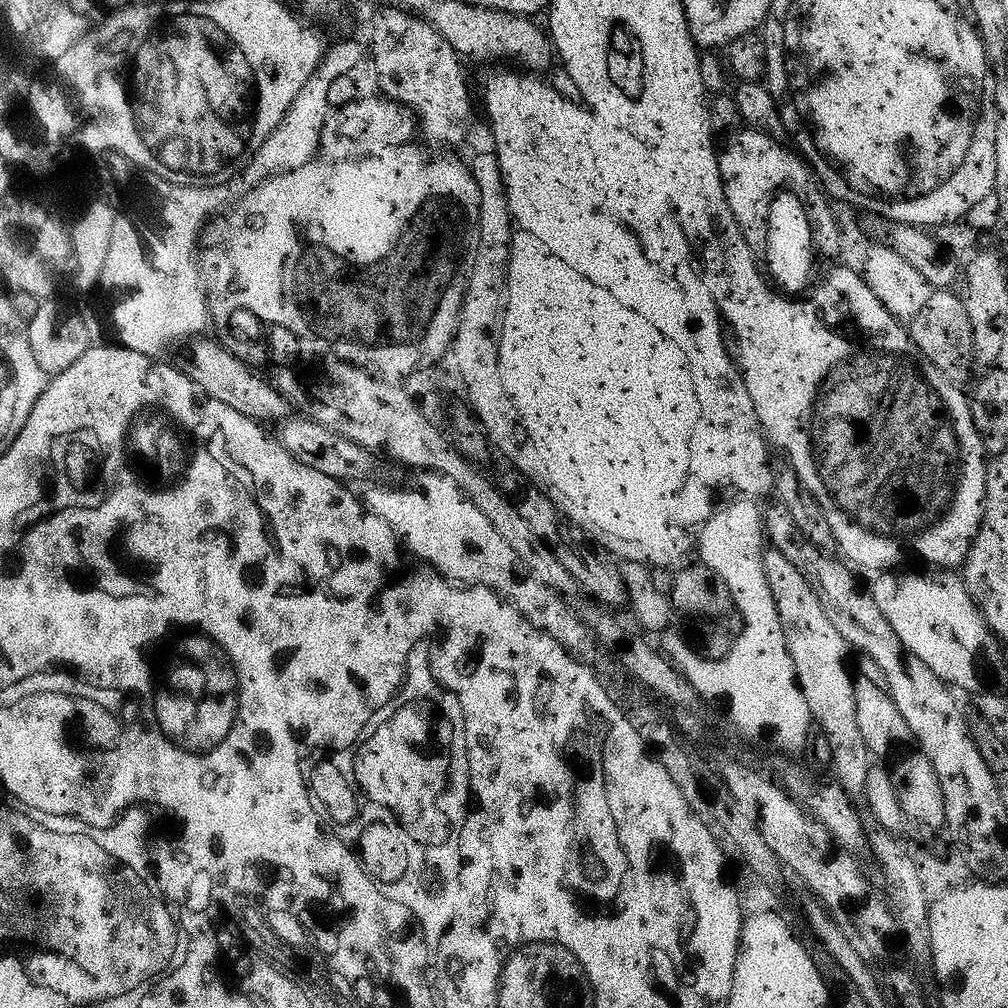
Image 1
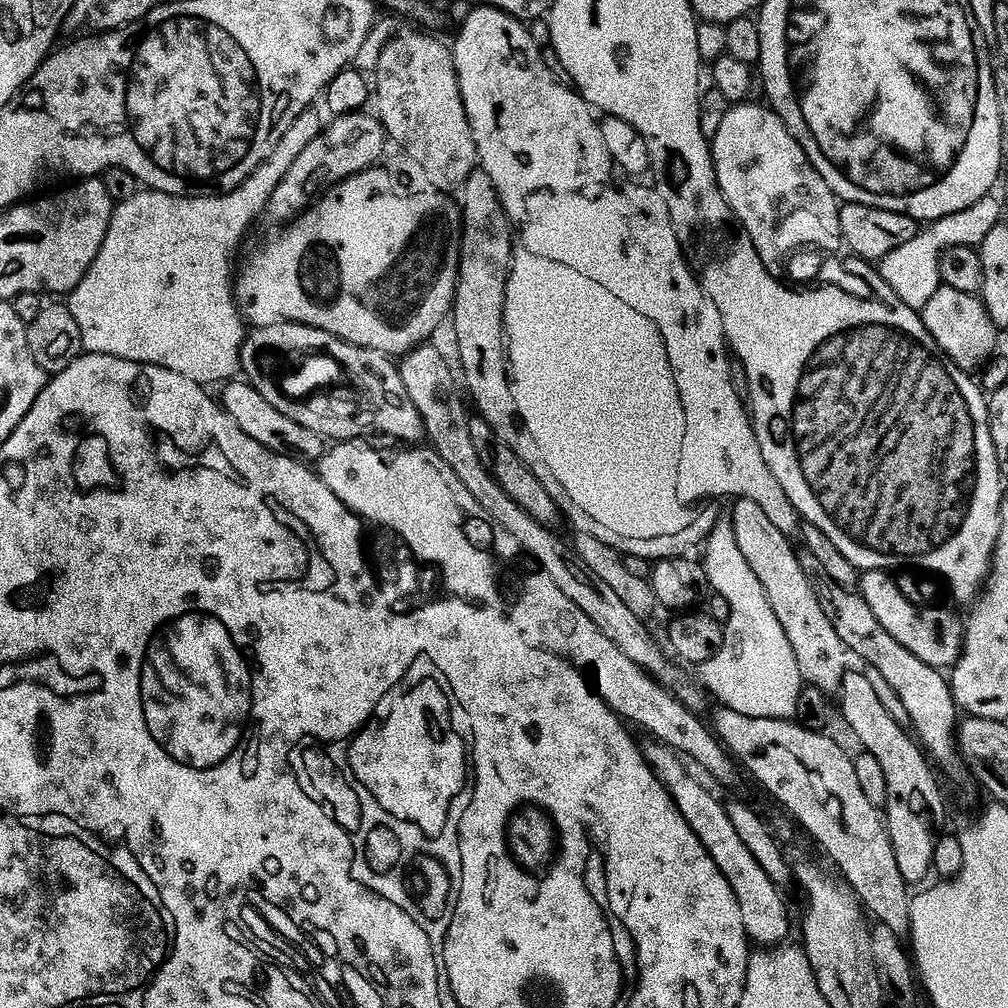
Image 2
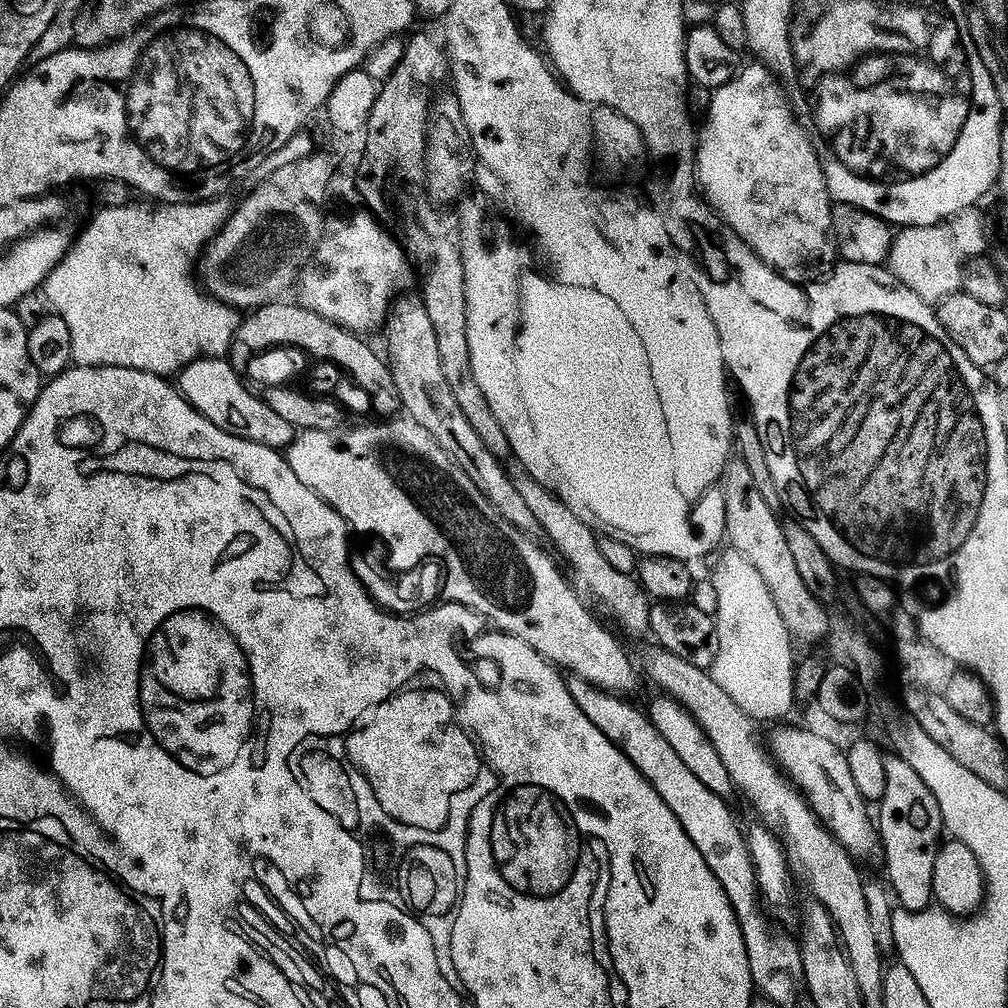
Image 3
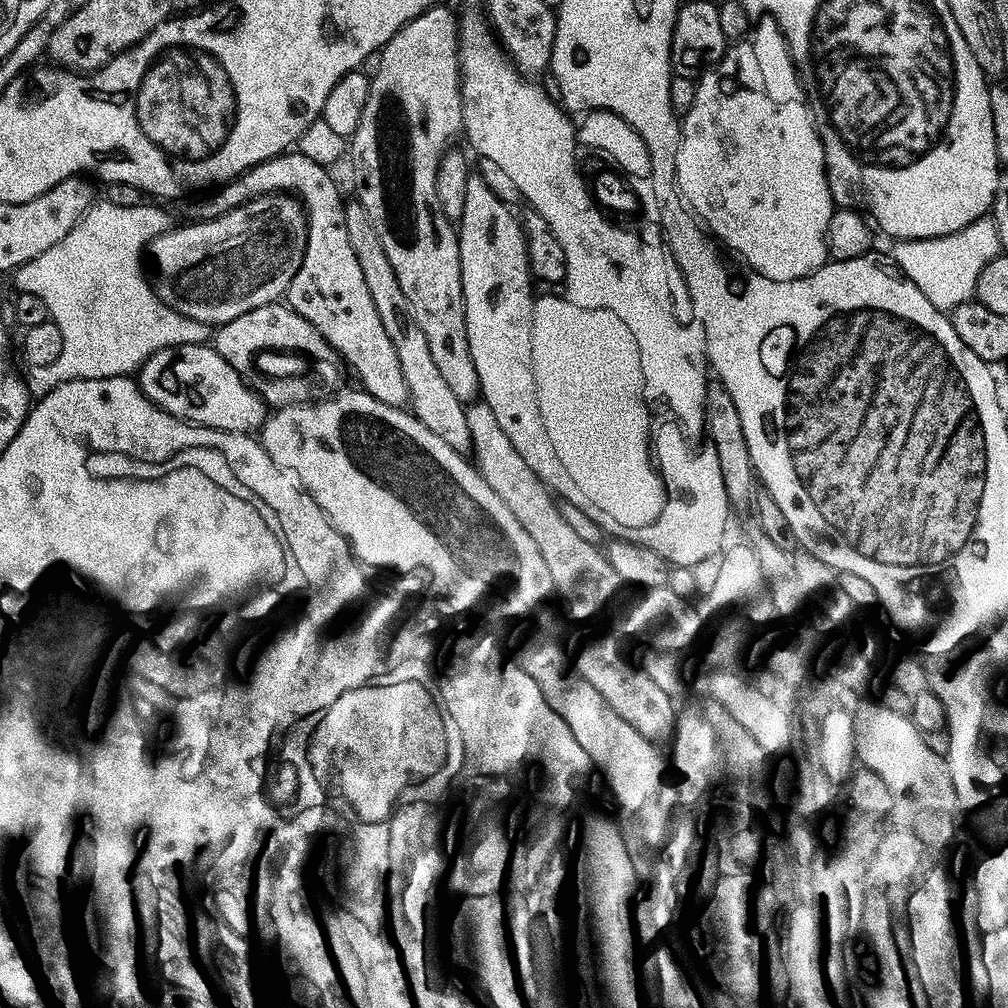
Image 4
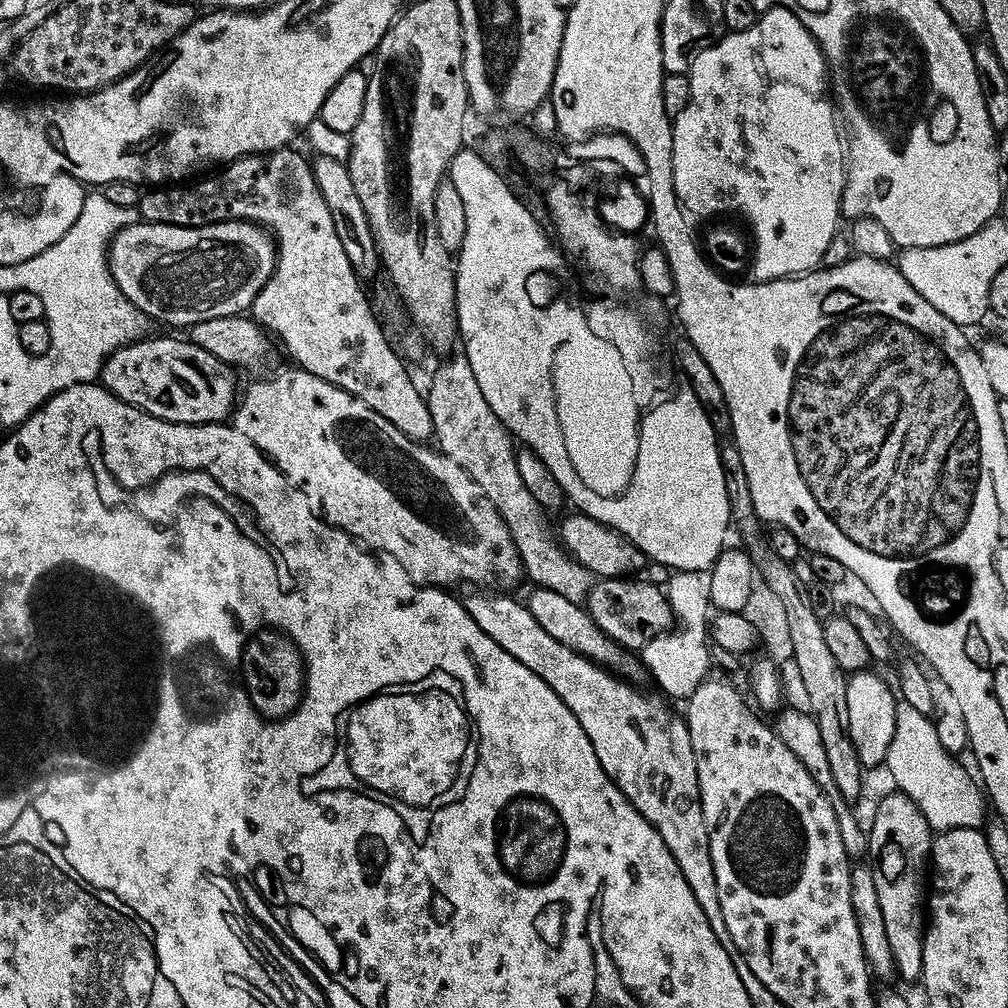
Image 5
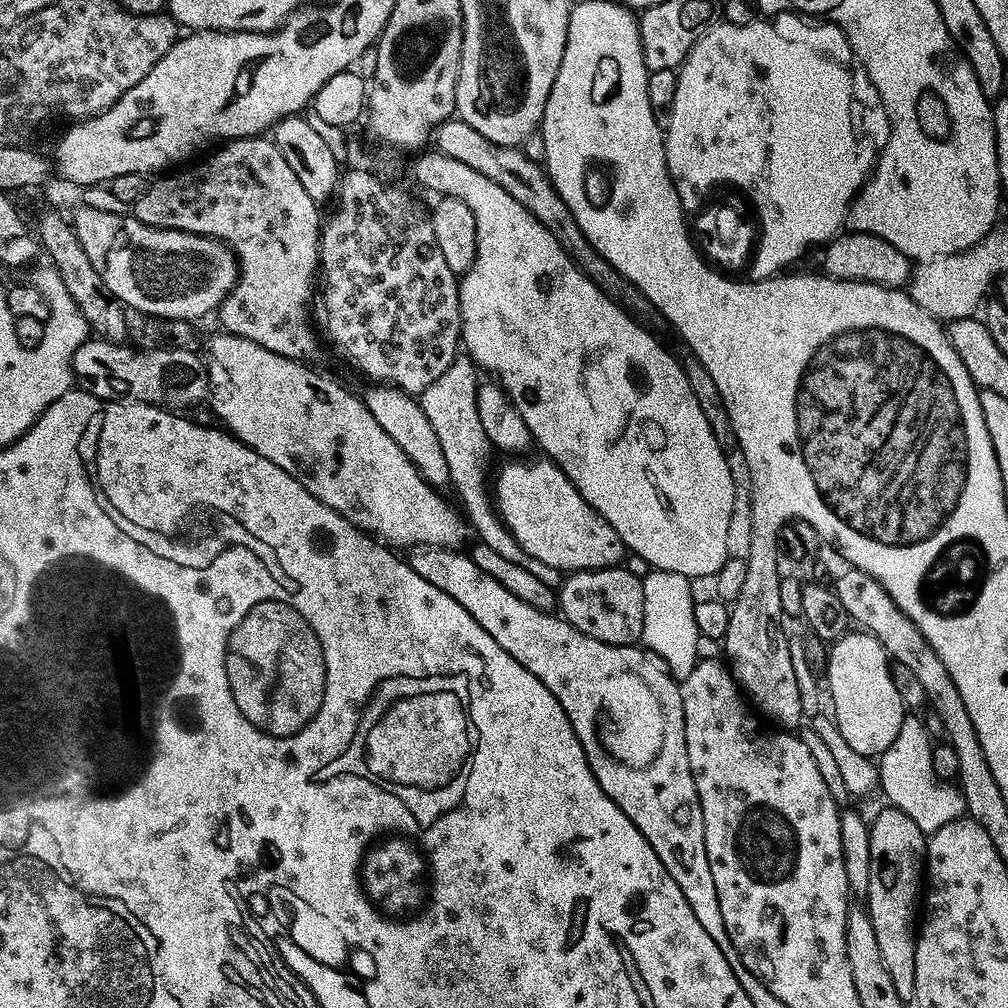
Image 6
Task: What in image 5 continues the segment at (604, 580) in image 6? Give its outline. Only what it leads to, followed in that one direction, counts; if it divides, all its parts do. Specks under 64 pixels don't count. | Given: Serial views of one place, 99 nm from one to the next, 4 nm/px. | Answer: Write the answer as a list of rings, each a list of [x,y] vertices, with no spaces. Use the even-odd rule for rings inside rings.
[[[600,578],[593,583],[588,591],[586,609],[593,622],[606,633],[614,642],[624,649],[641,650],[655,636],[660,636],[673,627],[674,619],[671,604],[665,596],[665,589],[656,584],[651,584],[644,578]]]

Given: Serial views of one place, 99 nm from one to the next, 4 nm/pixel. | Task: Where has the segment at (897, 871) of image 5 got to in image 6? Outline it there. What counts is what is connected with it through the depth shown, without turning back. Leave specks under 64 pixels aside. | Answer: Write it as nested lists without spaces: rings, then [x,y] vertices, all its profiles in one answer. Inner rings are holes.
[[[891,806],[881,807],[880,813],[869,827],[870,842],[870,886],[866,897],[866,907],[874,922],[874,935],[878,937],[878,947],[886,971],[894,981],[898,998],[908,1002],[915,994],[915,948],[918,933],[918,901],[922,896],[922,877],[926,872],[926,833],[902,810]]]

